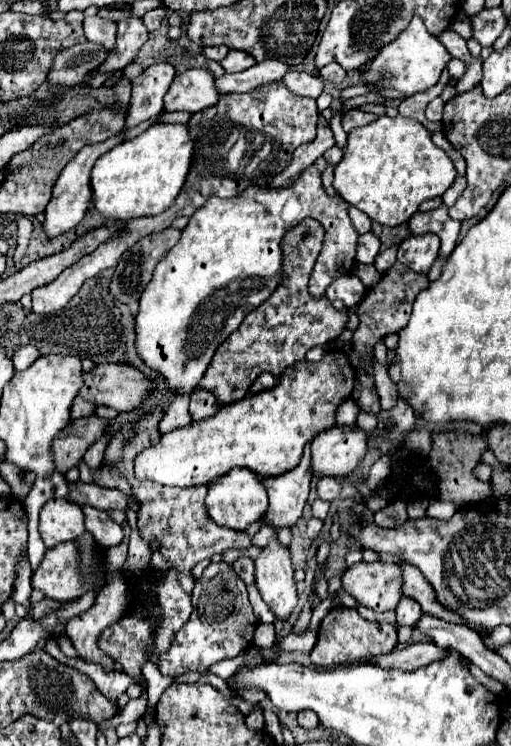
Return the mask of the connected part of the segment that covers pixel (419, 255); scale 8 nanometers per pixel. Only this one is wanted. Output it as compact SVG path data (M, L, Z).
M411 235L397 249L397 261L415 273L427 273L439 253L435 235Z

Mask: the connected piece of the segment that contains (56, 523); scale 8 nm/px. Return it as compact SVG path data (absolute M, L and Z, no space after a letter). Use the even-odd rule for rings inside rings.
M49 499L39 513L39 533L49 549L79 539L85 533L85 513L81 505L67 499Z

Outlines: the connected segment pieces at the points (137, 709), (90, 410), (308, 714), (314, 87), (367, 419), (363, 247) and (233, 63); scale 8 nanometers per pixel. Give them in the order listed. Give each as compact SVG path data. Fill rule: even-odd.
M141 693L141 697L137 697L137 699L129 701L129 703L121 709L121 715L119 715L119 717L115 717L115 719L111 719L111 721L103 721L101 725L103 725L103 727L117 727L117 725L121 725L121 723L137 721L137 719L145 717L147 709L149 709L147 693Z
M75 397L73 407L71 407L71 419L75 421L79 417L89 417L95 413L95 409L97 409L95 403L89 403L89 401L83 401L81 397Z
M311 710L299 712L297 715L297 720L299 725L303 726L306 730L313 729L319 725L319 719L317 719L317 715L313 715L313 711Z
M289 71L283 79L283 83L301 97L313 97L317 99L323 93L323 79L317 75L309 75L309 73L301 73L301 71Z
M361 411L359 417L357 417L357 425L371 435L375 431L375 425L377 425L377 415L367 413L367 411Z
M365 233L359 235L359 243L357 243L357 255L355 261L357 263L373 263L375 257L379 253L379 239L373 233Z
M229 51L227 57L219 63L227 73L237 73L237 71L245 71L249 67L253 67L253 57L251 55L245 55L243 51Z

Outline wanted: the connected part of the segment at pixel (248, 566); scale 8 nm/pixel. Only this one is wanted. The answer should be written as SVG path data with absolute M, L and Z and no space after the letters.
M249 557L239 559L237 563L233 563L232 567L238 575L241 575L241 579L245 579L245 583L255 583L255 579L253 579L253 561Z

